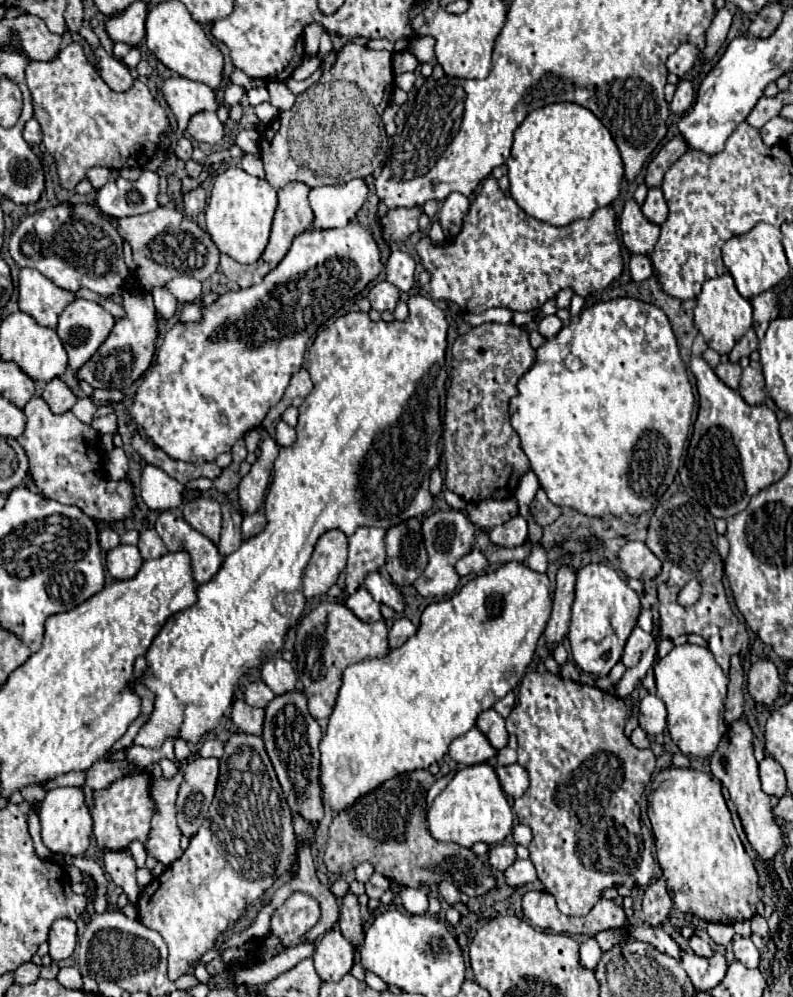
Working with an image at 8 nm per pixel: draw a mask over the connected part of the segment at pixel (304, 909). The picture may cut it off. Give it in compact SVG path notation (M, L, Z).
M291 893L289 899L271 917L271 935L279 937L285 945L299 945L305 935L321 917L319 903L305 893Z

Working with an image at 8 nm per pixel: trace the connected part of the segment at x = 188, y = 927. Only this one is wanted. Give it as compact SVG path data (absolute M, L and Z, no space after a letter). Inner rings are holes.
M233 733L225 743L225 753L219 759L219 779L215 789L215 799L209 807L205 823L191 837L189 847L183 855L165 869L143 889L137 901L137 909L141 903L139 921L155 929L169 947L169 979L175 981L183 973L193 973L199 959L215 947L215 941L221 933L233 929L233 925L245 915L247 907L257 901L273 883L279 879L291 865L295 857L293 843L293 823L291 811L279 787L275 769L271 765L269 755L265 753L263 739L259 735L249 733Z

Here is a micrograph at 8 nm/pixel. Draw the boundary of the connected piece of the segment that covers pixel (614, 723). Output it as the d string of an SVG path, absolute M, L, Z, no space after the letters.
M549 671L545 673L527 673L521 683L519 683L519 691L517 691L517 703L511 711L511 715L507 717L507 731L517 735L519 739L519 747L517 747L517 753L519 753L519 759L517 763L521 763L527 771L529 771L529 777L531 777L531 785L529 789L523 793L523 797L519 797L513 805L515 813L517 813L517 819L519 823L527 825L533 833L533 839L531 843L527 845L529 849L529 859L533 861L535 869L537 869L537 879L545 885L545 889L555 897L557 901L557 907L561 913L565 915L587 915L591 911L591 907L601 899L601 893L609 887L619 887L619 885L625 885L629 889L633 887L641 887L641 883L647 883L653 879L655 875L655 859L653 859L653 841L651 841L651 835L643 837L643 831L641 831L641 825L639 825L639 799L645 791L645 785L649 783L653 771L655 771L655 755L651 749L637 749L633 747L633 743L627 739L625 735L625 721L627 721L627 715L629 715L629 707L625 705L623 699L619 699L617 695L609 695L607 691L601 691L597 687L587 687L583 683L577 683L577 681L565 681Z

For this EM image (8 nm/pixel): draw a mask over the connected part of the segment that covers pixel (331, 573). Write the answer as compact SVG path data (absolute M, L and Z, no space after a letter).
M331 529L319 537L303 577L305 597L323 595L331 585L335 585L347 563L347 545L347 535L337 529Z

